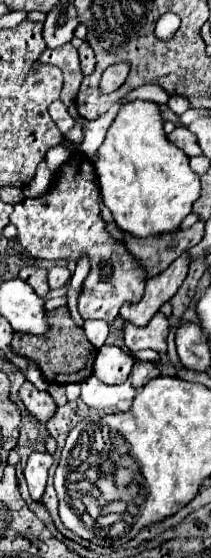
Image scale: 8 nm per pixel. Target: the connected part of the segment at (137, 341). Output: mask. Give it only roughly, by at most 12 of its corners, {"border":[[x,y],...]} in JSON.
{"border":[[158,311],[146,327],[124,323],[126,347],[166,351],[168,319]]}

